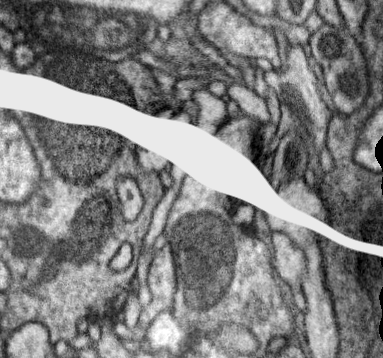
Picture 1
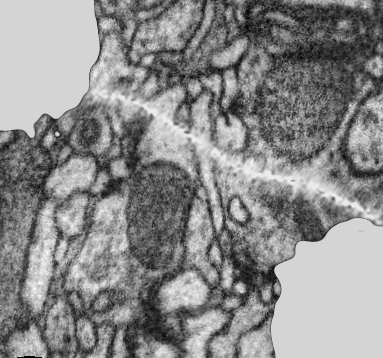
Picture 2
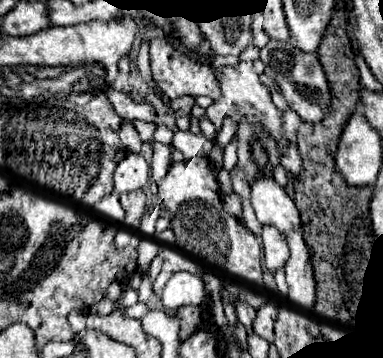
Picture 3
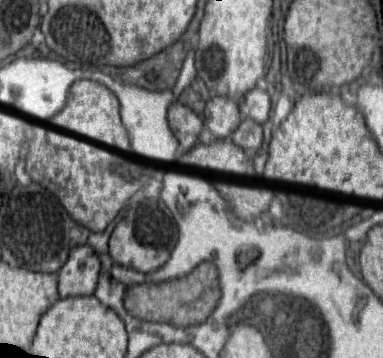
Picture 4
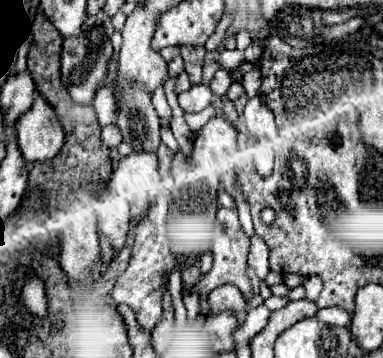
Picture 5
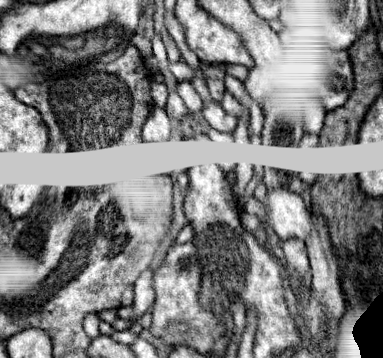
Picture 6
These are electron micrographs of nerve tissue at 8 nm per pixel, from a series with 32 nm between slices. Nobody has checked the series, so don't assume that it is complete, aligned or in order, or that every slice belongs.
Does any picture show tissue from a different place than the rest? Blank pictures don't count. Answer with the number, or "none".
4

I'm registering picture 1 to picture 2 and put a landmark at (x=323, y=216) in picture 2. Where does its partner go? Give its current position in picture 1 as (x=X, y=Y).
(x=37, y=257)

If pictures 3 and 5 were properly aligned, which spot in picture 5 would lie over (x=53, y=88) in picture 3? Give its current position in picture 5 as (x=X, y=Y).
(x=327, y=33)

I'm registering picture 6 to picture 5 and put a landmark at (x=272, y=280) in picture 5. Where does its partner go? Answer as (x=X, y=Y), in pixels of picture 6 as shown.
(x=130, y=314)

